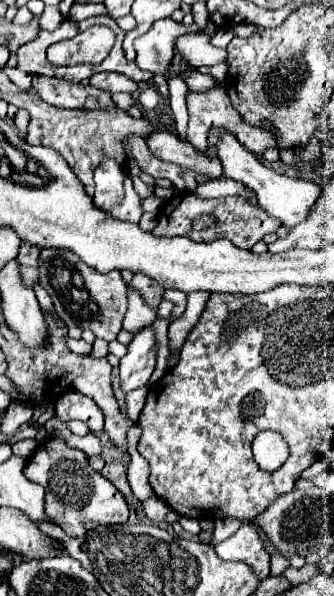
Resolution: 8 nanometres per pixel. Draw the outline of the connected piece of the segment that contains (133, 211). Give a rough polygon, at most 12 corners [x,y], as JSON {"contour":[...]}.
{"contour":[[132,177],[124,179],[126,199],[112,217],[138,223],[144,215],[142,197],[136,195]]}

